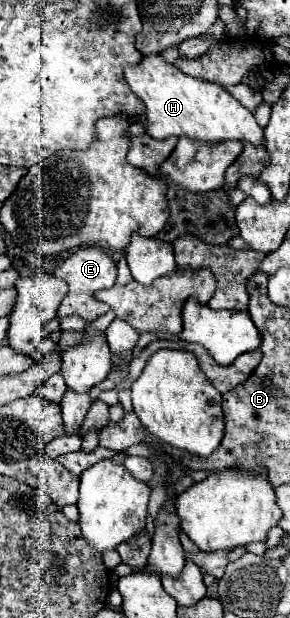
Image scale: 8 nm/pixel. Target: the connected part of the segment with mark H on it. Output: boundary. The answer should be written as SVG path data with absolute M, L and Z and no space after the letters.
M144 56L140 64L126 66L124 78L132 92L146 104L146 132L152 138L164 140L168 136L188 136L204 142L244 140L252 144L260 144L264 140L264 132L256 124L254 114L246 110L234 96L230 96L220 84L188 76L176 66L164 62L162 56Z

